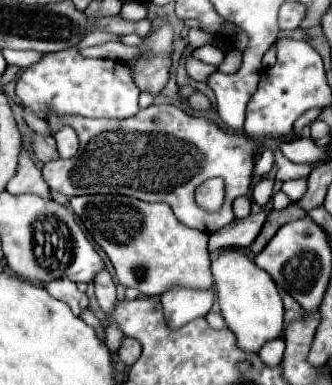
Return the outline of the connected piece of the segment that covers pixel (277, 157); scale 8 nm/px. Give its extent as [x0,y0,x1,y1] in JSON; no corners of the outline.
[274,152,310,182]

